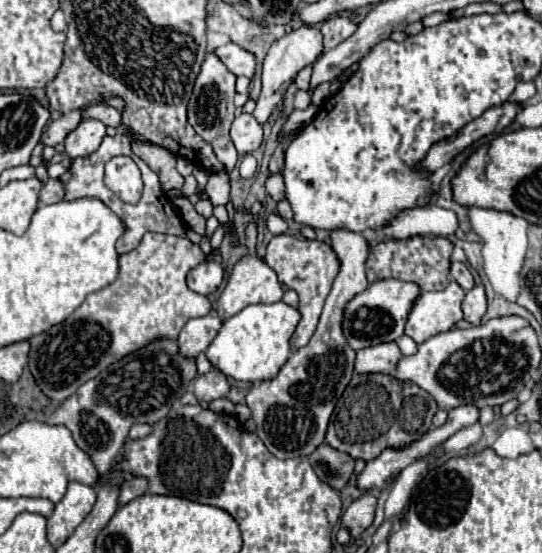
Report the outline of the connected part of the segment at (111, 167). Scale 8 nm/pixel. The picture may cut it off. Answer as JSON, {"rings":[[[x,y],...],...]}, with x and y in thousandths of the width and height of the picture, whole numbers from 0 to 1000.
{"rings":[[[207,284],[196,295],[192,331],[229,367],[255,367],[255,360],[262,356],[266,331],[258,331],[258,306],[240,284]]]}

